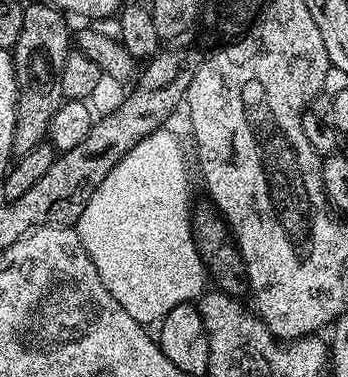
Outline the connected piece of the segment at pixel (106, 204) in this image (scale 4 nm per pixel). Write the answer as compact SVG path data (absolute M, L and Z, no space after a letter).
M169 129L153 131L147 137L143 137L143 141L136 143L121 158L119 165L115 165L115 169L111 169L111 173L107 173L107 177L103 177L103 185L99 185L99 189L95 189L95 193L91 193L91 201L87 201L87 209L83 209L79 221L75 224L76 233L83 241L83 249L87 249L103 285L107 285L107 293L111 293L111 297L115 297L115 301L119 301L119 305L123 305L123 309L127 309L127 313L131 313L131 317L135 317L135 321L142 325L160 324L163 316L171 313L171 309L175 309L175 305L200 300L207 290L205 263L201 260L201 254L197 252L197 242L193 240L193 215L191 214L194 210L193 191L189 188L188 167L185 151L181 148L180 141L169 132Z

